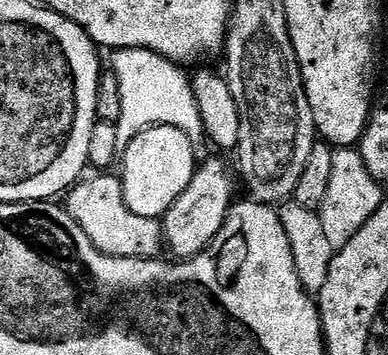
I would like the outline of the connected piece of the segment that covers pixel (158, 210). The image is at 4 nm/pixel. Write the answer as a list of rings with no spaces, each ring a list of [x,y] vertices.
[[[151,126],[123,147],[124,171],[118,177],[124,185],[124,199],[138,216],[163,219],[164,213],[186,192],[198,169],[197,147],[183,132],[173,126]]]

